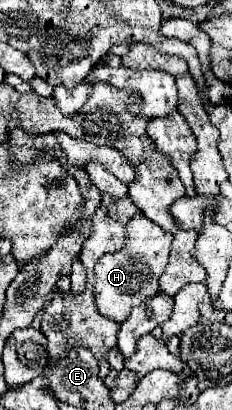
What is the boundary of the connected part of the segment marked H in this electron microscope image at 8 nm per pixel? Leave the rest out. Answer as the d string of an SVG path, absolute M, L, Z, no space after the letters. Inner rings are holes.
M136 215L126 225L126 243L116 253L106 253L96 265L96 285L94 297L100 315L124 323L130 315L132 307L142 303L142 299L150 299L158 293L158 279L168 265L172 235L162 231L156 223L146 219L144 215Z

